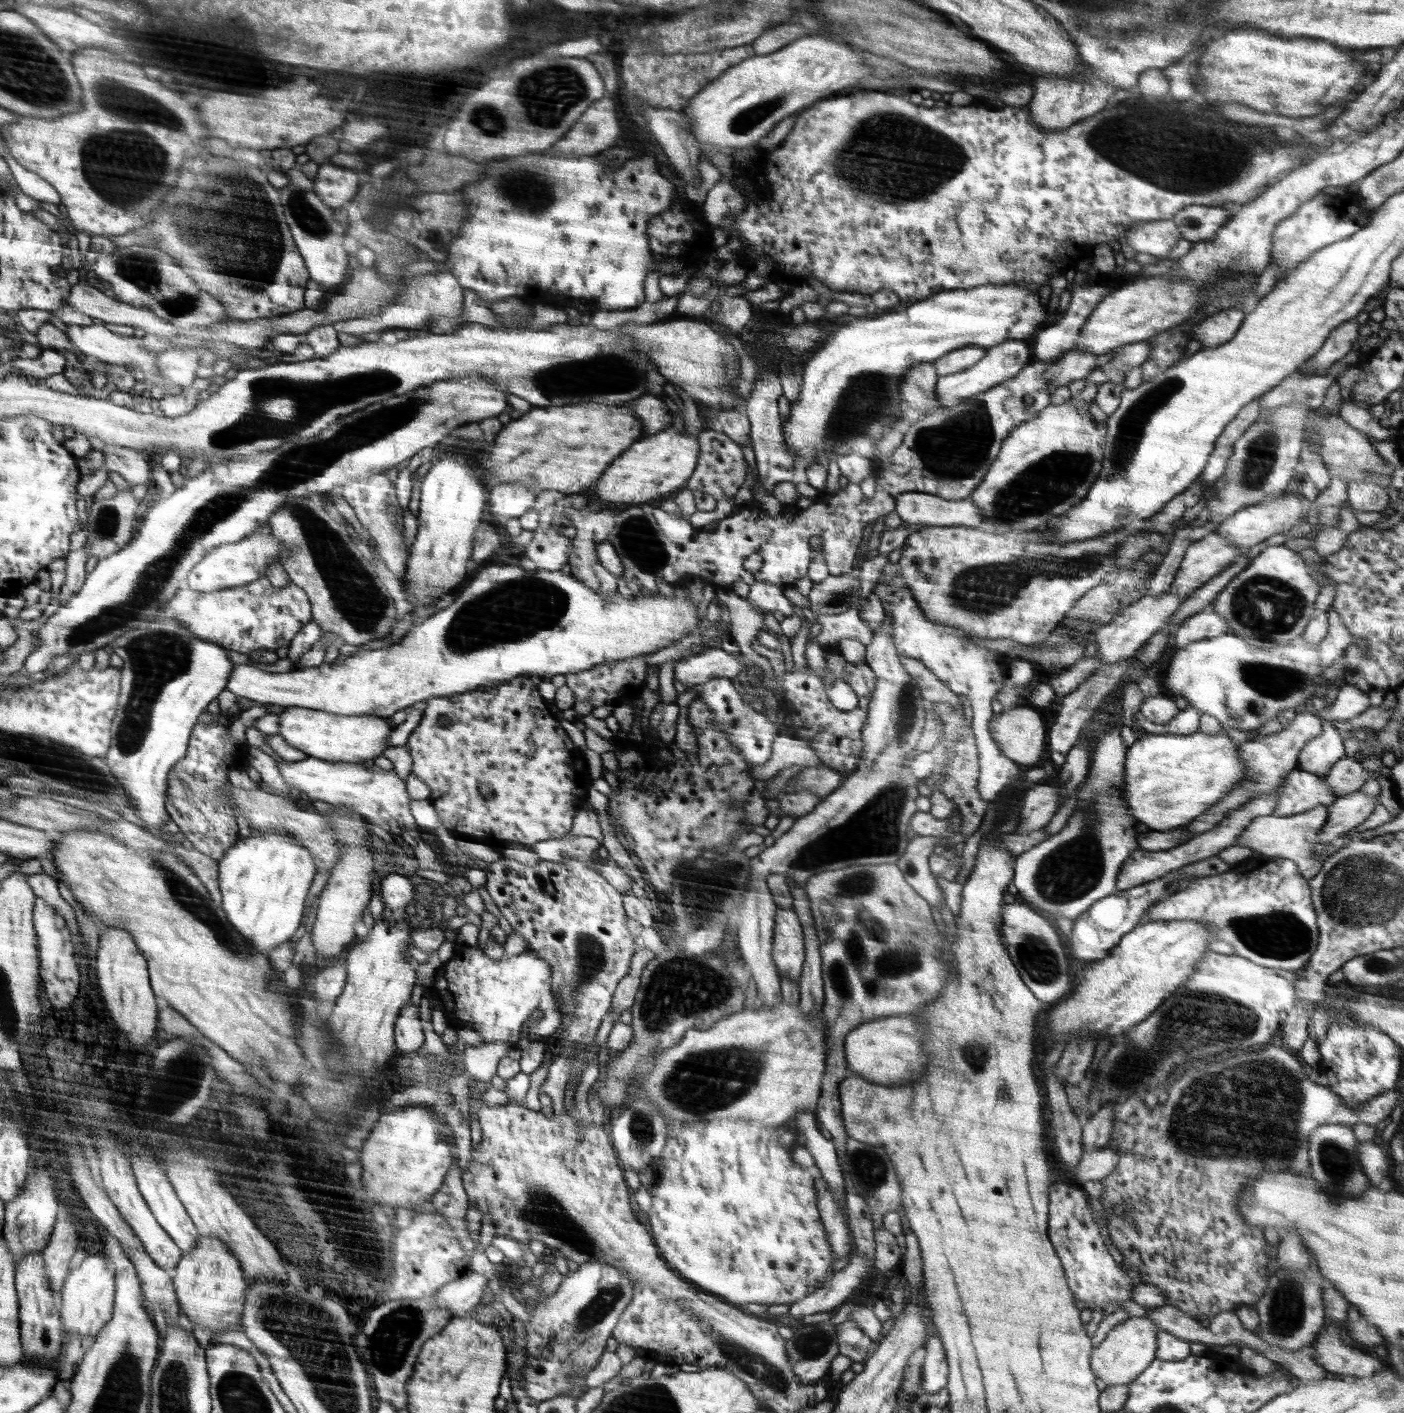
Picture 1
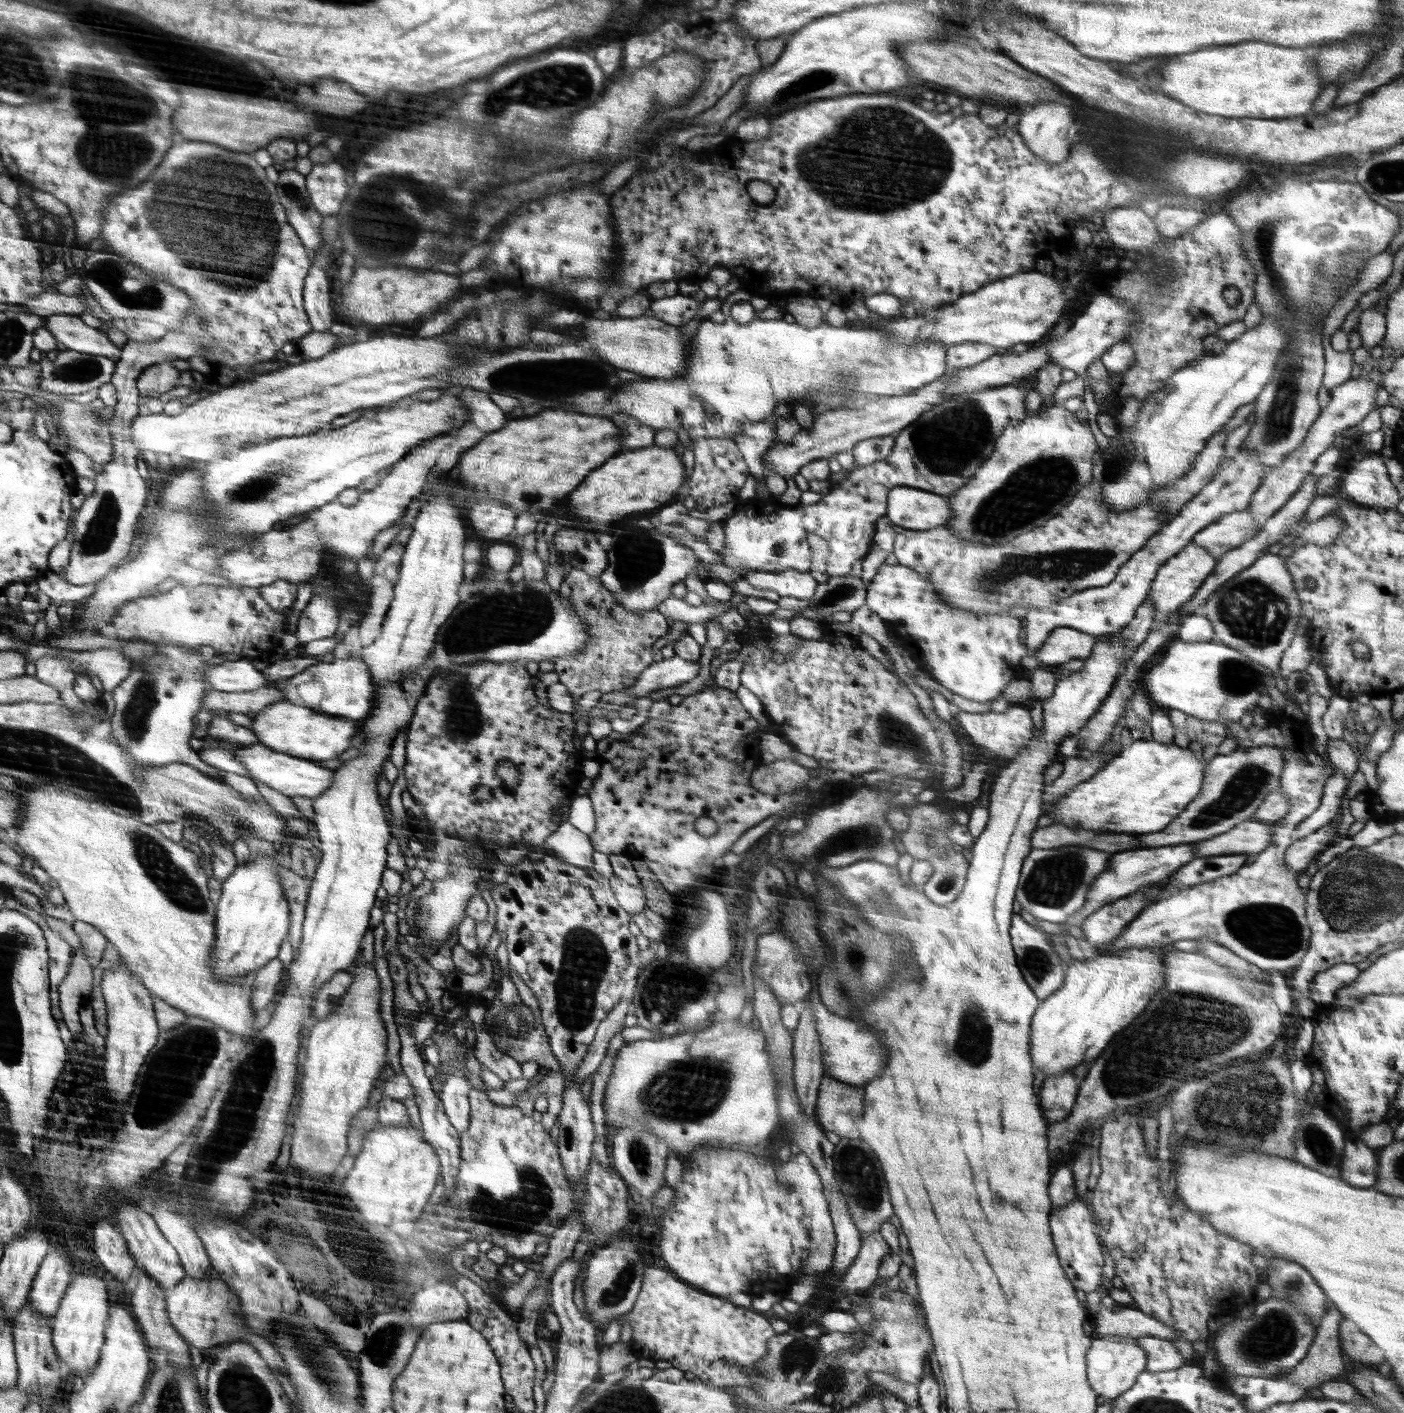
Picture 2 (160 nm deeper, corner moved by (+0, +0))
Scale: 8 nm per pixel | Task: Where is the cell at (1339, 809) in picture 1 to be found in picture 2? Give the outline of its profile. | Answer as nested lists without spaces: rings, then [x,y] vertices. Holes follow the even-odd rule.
[[[1338,812],[1333,822],[1293,842],[1283,856],[1287,868],[1296,873],[1305,871],[1310,862],[1314,862],[1320,853],[1338,839],[1336,831],[1341,821],[1342,813]]]

